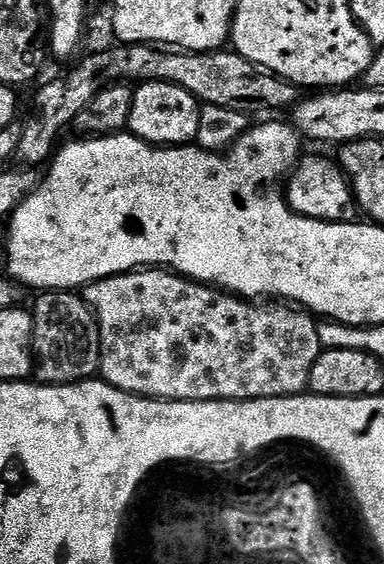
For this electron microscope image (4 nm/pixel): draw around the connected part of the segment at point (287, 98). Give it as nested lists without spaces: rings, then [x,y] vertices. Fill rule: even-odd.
[[[155,44],[116,47],[109,48],[106,52],[93,52],[90,56],[82,55],[76,61],[77,68],[70,70],[66,80],[53,80],[34,94],[33,117],[27,122],[24,121],[17,150],[17,156],[25,159],[26,161],[22,161],[26,165],[37,166],[33,164],[41,163],[44,165],[54,155],[62,139],[61,131],[68,124],[70,127],[79,113],[92,104],[97,91],[109,84],[134,82],[133,80],[167,82],[187,90],[202,105],[230,108],[233,112],[269,112],[272,108],[289,110],[299,99],[298,85],[291,84],[280,76],[274,76],[265,68],[257,67],[256,64],[244,60],[239,53],[232,50],[182,52],[166,50]]]

